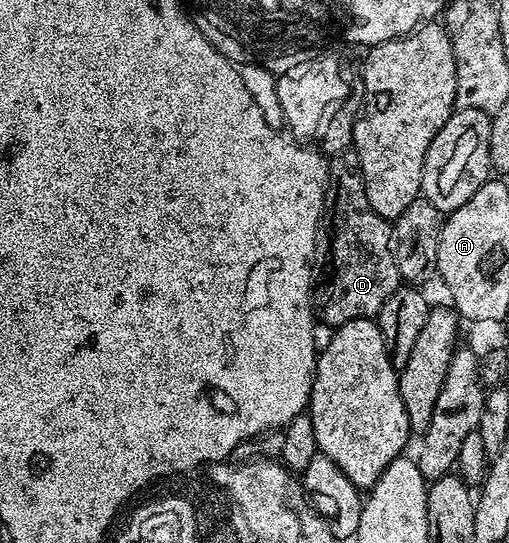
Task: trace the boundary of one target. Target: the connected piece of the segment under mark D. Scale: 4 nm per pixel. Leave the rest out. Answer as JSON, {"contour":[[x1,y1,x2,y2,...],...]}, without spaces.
{"contour":[[349,150,328,160,328,196,324,199,327,219,332,219,332,277,324,288,324,293,317,295,314,308,318,313,319,323,339,326,351,320,367,320,379,317,382,306,394,290,401,287,398,274,396,249,392,239,393,225,383,220,370,206,366,198,366,182,362,174,362,162,354,150]]}

